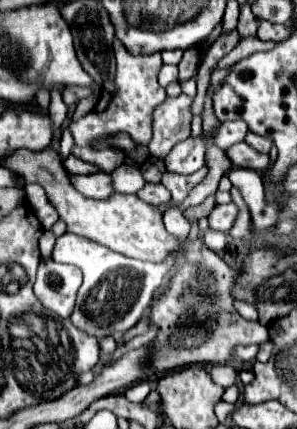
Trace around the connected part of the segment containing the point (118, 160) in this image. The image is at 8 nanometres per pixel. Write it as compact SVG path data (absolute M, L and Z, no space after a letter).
M72 147L72 155L80 157L82 161L88 161L94 167L100 167L104 173L114 171L122 165L122 151L118 149L78 149Z

